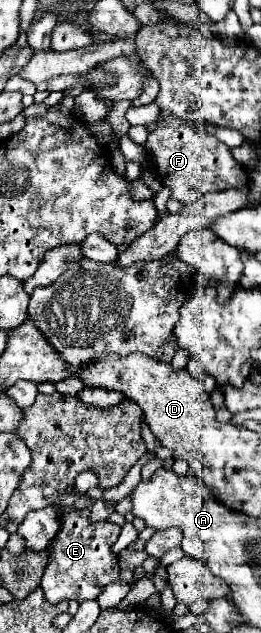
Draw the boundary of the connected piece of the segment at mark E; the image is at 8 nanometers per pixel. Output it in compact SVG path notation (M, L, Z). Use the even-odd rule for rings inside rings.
M67 488L59 494L55 506L59 508L59 518L61 518L61 530L55 534L55 538L51 540L49 550L49 562L45 568L45 574L41 578L41 588L45 592L45 598L53 604L61 602L61 600L91 600L97 598L99 592L111 584L119 580L119 560L113 554L111 546L115 544L115 540L119 538L121 528L113 522L91 522L89 512L93 508L93 498L89 494L81 494L77 488ZM83 498L85 500L85 508L77 510L75 508L75 500Z

